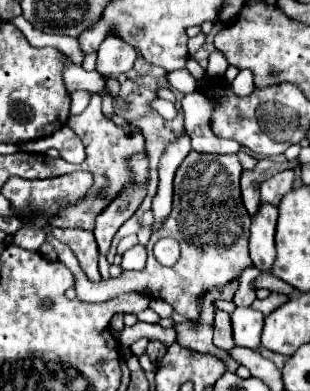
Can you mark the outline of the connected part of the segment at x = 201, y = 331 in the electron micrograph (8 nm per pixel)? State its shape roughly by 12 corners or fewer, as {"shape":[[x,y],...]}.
{"shape":[[239,280],[207,290],[199,318],[175,324],[183,348],[217,356],[229,372],[239,364],[215,348],[213,302],[233,300]]}

